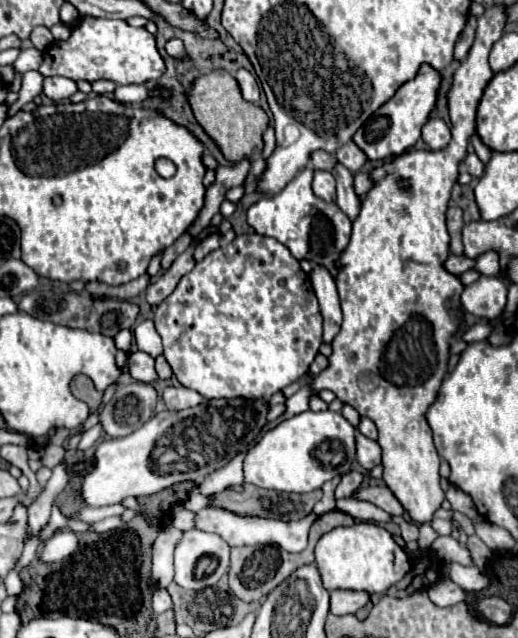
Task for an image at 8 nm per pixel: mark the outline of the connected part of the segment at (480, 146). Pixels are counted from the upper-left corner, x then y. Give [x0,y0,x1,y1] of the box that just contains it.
[469,132,489,162]

